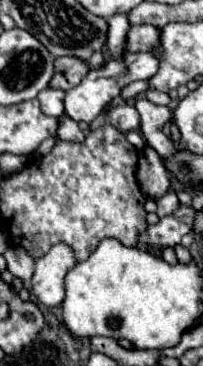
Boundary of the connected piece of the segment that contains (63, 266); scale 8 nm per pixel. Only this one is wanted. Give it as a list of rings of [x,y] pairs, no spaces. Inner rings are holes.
[[[55,244],[43,258],[35,260],[33,294],[45,306],[57,306],[65,298],[65,274],[77,264],[67,244]]]

